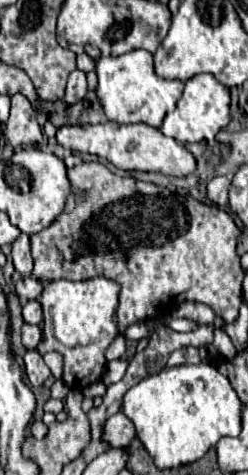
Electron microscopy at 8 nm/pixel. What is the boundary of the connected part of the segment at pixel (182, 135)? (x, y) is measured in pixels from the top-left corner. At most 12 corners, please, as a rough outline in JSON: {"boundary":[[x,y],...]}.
{"boundary":[[194,75],[162,133],[178,143],[214,139],[230,121],[230,91]]}

